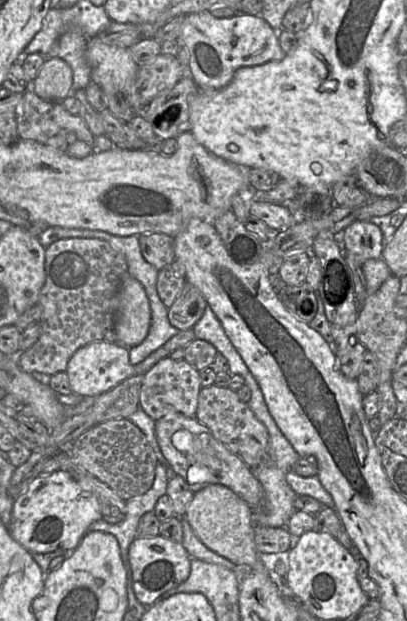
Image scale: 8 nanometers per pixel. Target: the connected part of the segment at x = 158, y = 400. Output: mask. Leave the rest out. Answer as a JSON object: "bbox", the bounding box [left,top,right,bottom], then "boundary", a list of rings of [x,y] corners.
{"bbox":[139,357,201,421],"boundary":[[[164,357],[157,361],[143,376],[139,391],[139,407],[154,421],[168,413],[181,413],[193,417],[201,388],[198,371],[184,359]]]}

